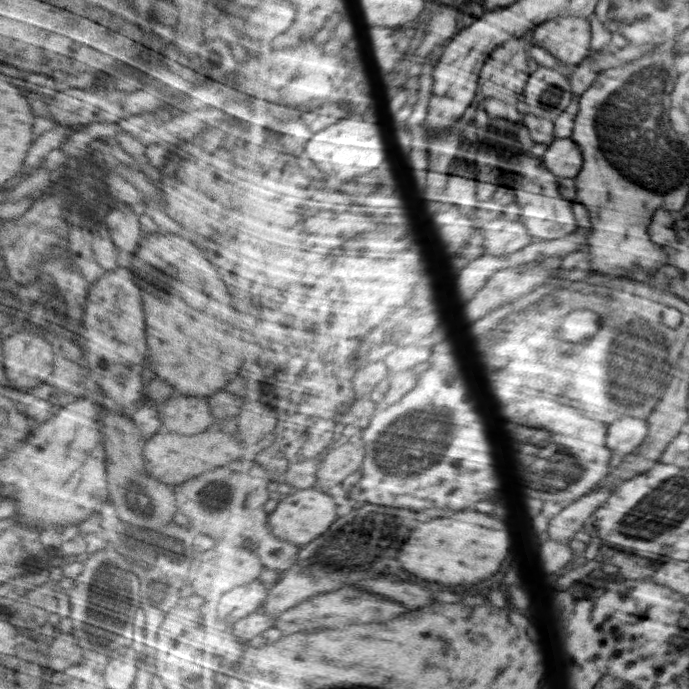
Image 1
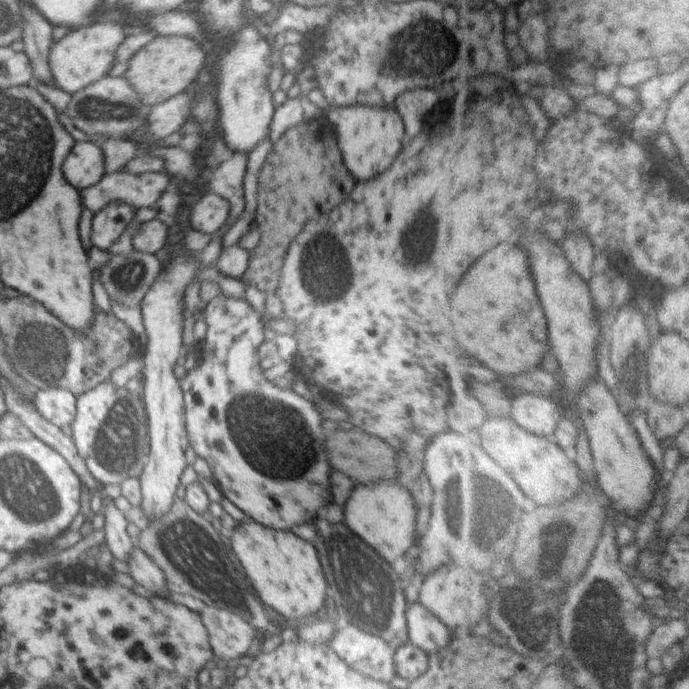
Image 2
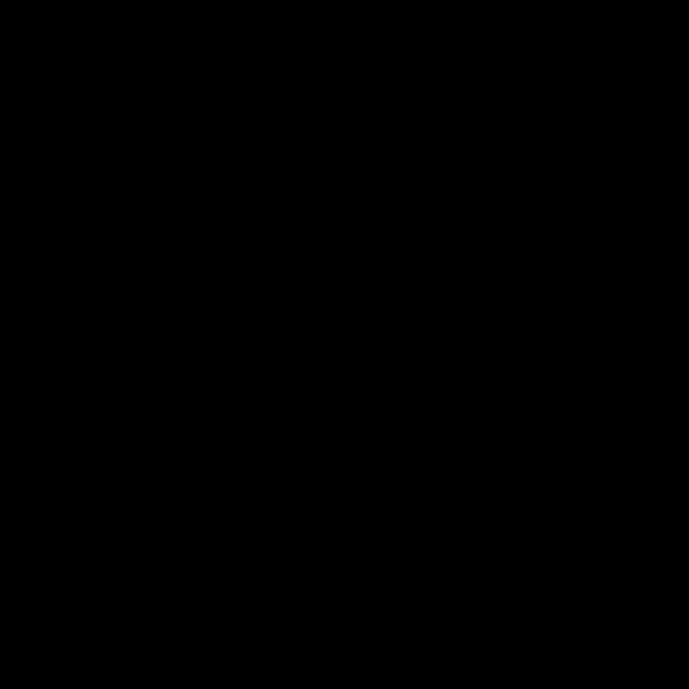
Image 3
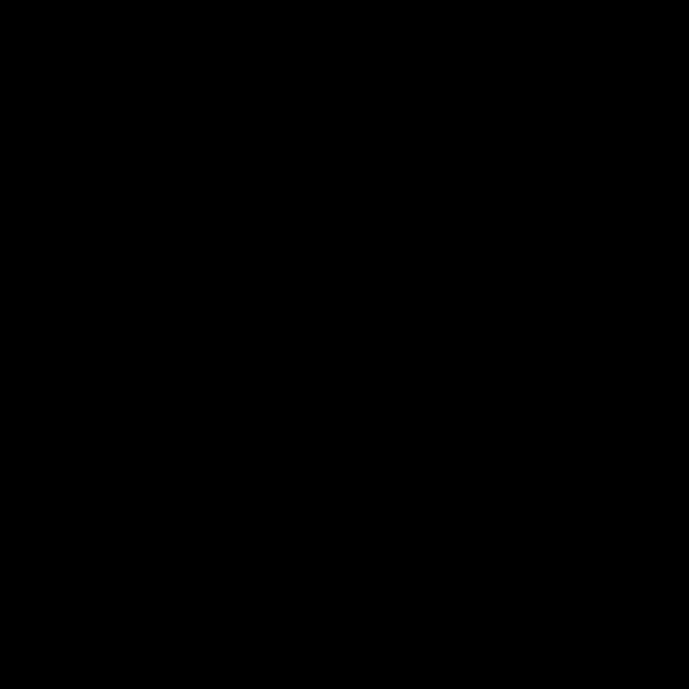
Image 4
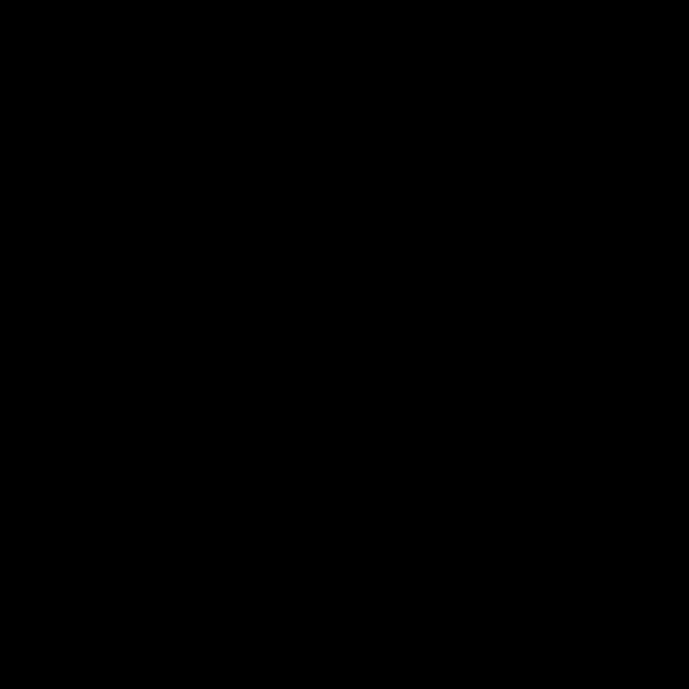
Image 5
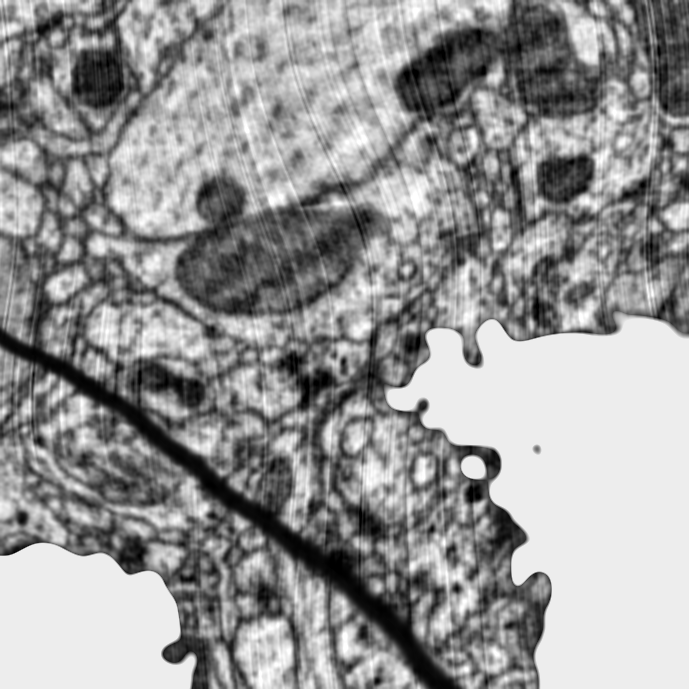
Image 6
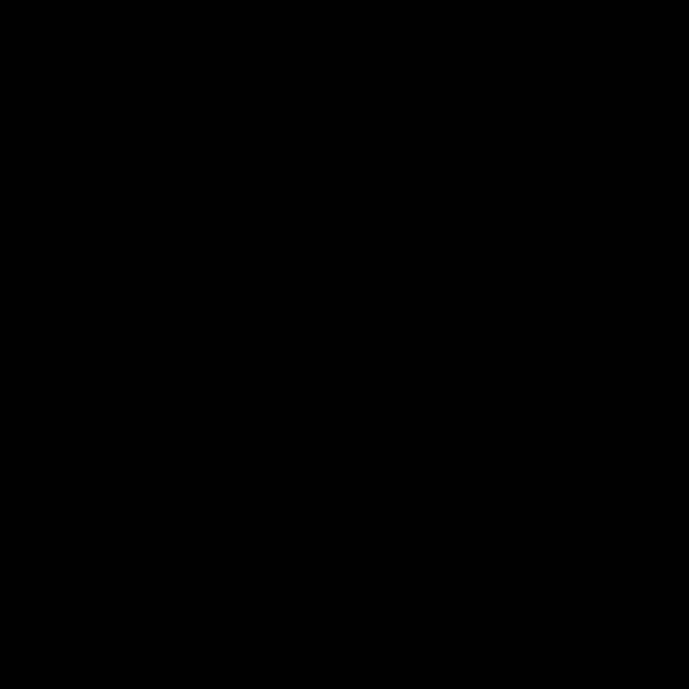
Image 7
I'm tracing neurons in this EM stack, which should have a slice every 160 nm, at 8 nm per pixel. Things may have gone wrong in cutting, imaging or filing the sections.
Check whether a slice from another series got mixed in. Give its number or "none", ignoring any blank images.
6

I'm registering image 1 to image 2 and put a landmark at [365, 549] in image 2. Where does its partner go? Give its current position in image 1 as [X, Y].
[343, 531]

